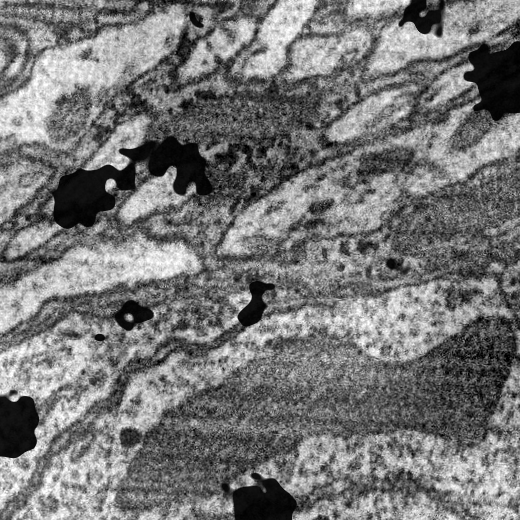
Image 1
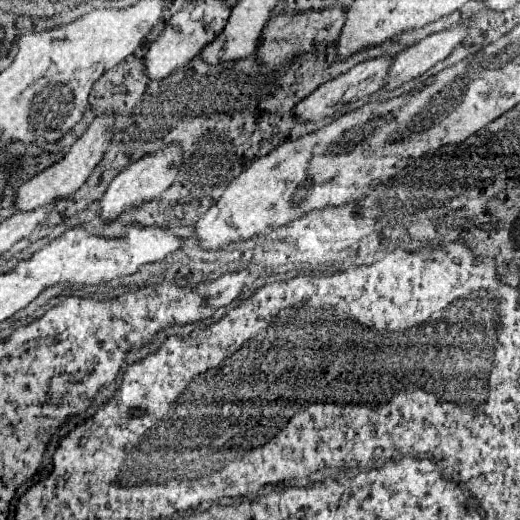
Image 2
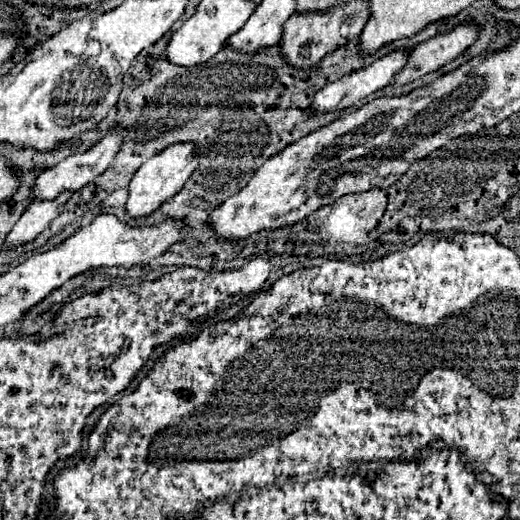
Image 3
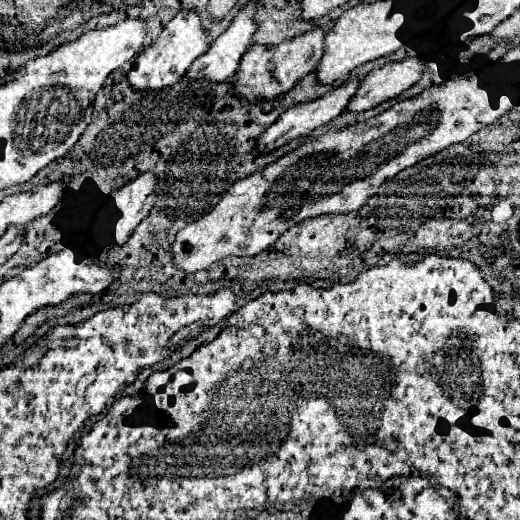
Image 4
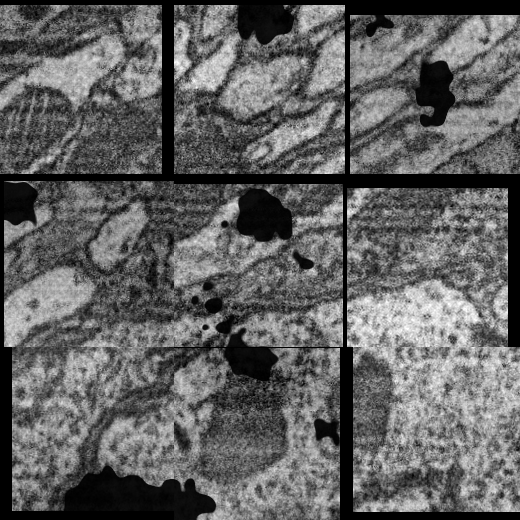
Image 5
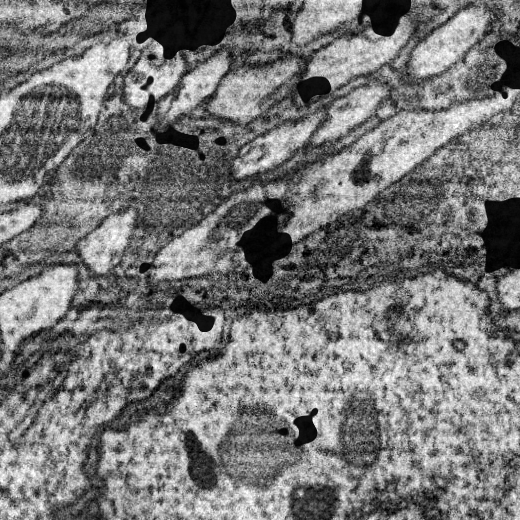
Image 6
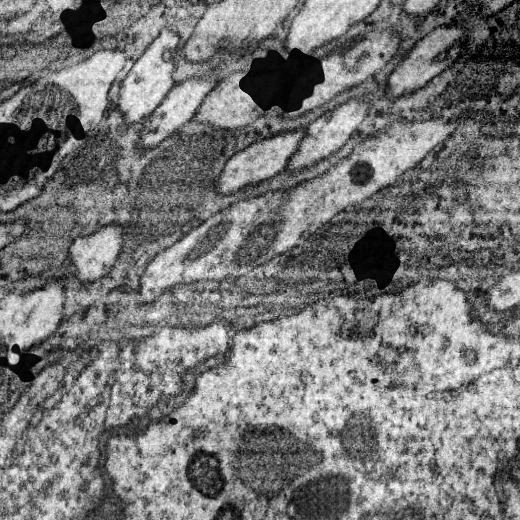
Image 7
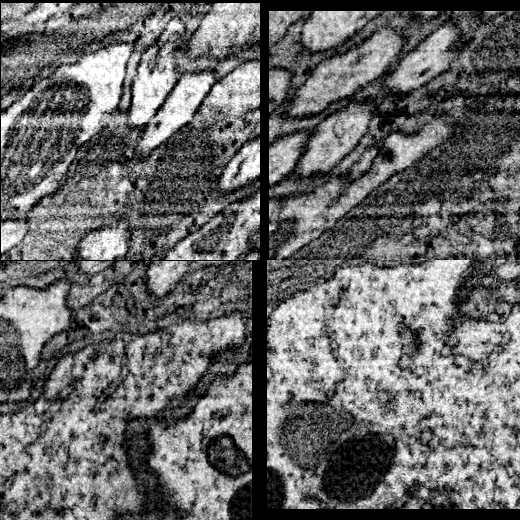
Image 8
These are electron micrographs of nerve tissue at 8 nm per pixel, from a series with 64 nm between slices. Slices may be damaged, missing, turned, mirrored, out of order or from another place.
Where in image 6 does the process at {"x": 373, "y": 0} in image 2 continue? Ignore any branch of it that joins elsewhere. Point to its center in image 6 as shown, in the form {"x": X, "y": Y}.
{"x": 349, "y": 57}

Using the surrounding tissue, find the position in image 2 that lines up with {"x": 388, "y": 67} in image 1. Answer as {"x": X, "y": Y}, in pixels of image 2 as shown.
{"x": 371, "y": 31}

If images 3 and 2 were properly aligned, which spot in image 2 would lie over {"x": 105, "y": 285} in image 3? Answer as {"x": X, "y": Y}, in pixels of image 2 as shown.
{"x": 75, "y": 306}

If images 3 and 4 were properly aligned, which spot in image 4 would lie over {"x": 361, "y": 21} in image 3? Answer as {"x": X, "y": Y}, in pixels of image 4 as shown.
{"x": 328, "y": 39}

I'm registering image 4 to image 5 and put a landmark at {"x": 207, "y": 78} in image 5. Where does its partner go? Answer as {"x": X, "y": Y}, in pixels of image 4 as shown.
{"x": 209, "y": 74}

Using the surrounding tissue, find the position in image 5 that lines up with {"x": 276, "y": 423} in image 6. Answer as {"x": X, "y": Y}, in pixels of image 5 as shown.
{"x": 269, "y": 424}

